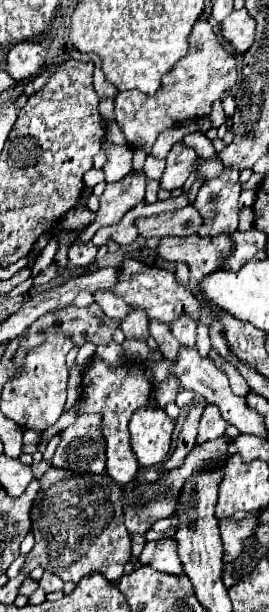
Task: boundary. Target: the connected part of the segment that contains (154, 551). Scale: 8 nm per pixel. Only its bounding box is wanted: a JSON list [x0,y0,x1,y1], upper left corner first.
[139,537,183,575]

